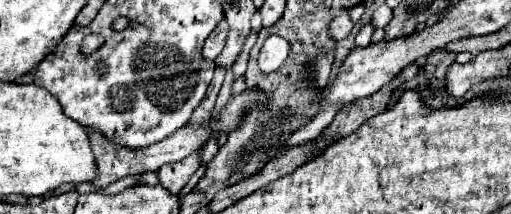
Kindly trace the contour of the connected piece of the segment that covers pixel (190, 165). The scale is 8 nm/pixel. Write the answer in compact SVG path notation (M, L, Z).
M187 156L187 160L165 164L163 168L157 170L159 184L167 188L171 194L179 194L179 190L187 184L187 180L197 168L199 168L199 156Z

